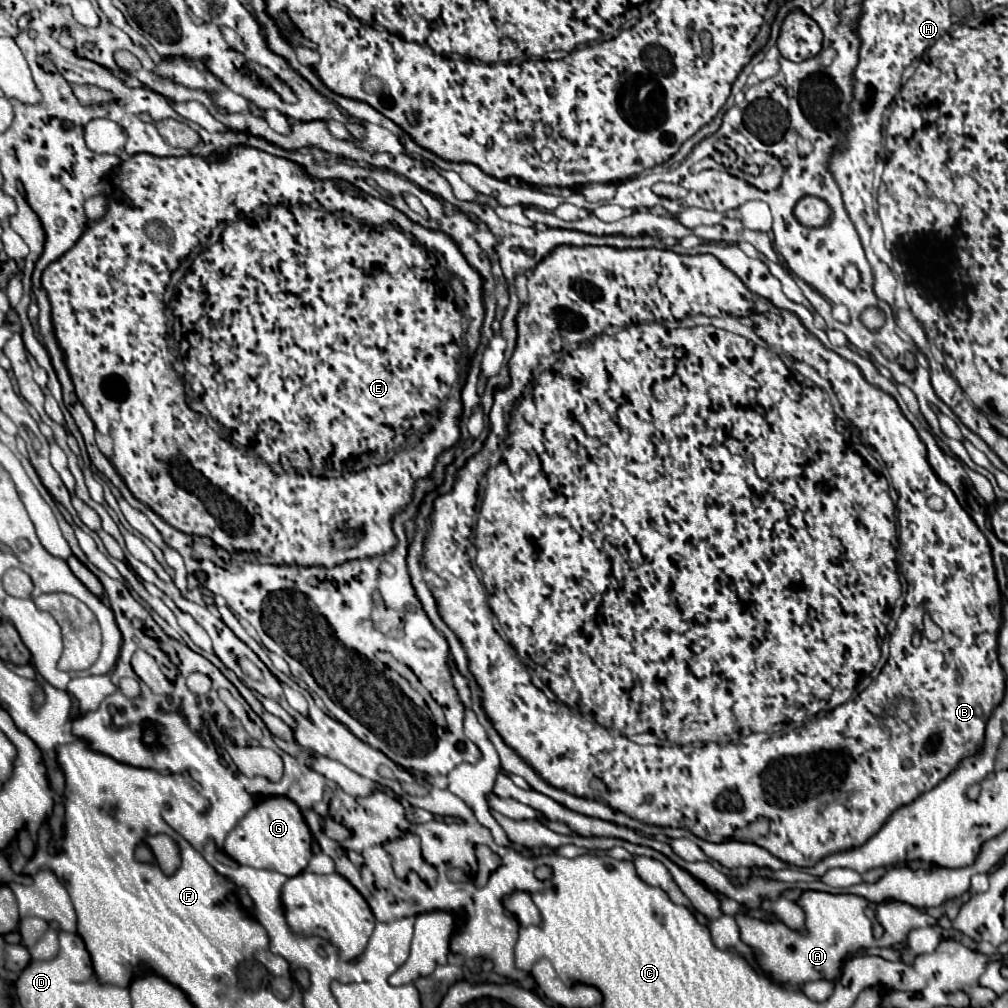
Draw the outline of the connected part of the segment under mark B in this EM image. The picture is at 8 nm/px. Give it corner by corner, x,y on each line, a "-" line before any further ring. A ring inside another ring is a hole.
563,245
563,247
557,247
557,249
555,249
555,251
553,251
553,253
551,253
551,255
549,255
549,257
545,257
545,259
543,259
543,261
541,261
541,263
539,263
539,265
537,265
537,267
535,267
535,269
533,269
533,271
531,271
531,275
529,275
529,281
527,281
527,287
529,287
529,299
527,299
527,301
525,301
525,303
523,303
523,305
521,305
521,309
519,309
519,315
517,315
517,329
519,329
519,337
517,337
517,349
515,349
515,353
513,353
513,357
511,357
511,361
509,361
509,373
511,373
511,387
509,387
509,389
505,389
505,391
497,391
497,393
495,393
495,403
493,403
493,409
491,409
491,415
489,415
489,419
491,419
491,435
493,435
493,439
497,439
497,435
501,435
501,415
509,415
509,411
511,411
511,409
513,409
513,407
515,407
515,405
517,405
517,401
518,401
518,399
519,399
519,401
521,401
521,403
519,403
519,405
517,405
517,407
515,407
515,409
513,409
513,411
511,411
511,419
509,419
509,435
507,435
507,437
505,437
505,441
503,441
503,447
505,447
505,453
503,453
503,457
501,457
501,463
499,463
499,465
497,465
497,467
491,467
491,465
489,465
489,455
483,455
483,453
479,453
479,455
475,455
475,457
473,457
473,459
471,459
471,461
469,461
469,463
467,463
467,465
465,465
465,467
463,467
463,469
461,469
461,471
459,471
459,479
457,479
457,483
455,483
455,487
453,487
453,491
451,491
451,493
449,493
449,495
443,495
443,497
439,497
439,499
437,499
437,501
435,501
435,511
433,511
433,515
431,515
431,533
429,533
429,535
427,535
427,539
425,539
425,555
423,555
423,565
425,565
425,567
427,567
427,569
433,569
433,571
435,571
435,573
437,573
437,575
439,575
439,577
443,577
443,579
445,579
445,581
447,581
447,587
445,587
445,589
433,589
433,595
435,595
435,599
437,599
437,605
439,605
439,607
441,607
441,617
443,617
443,619
445,619
445,623
449,623
449,627
453,627
453,631
457,631
457,637
459,637
459,639
461,639
461,643
465,643
465,651
467,651
467,655
469,655
469,671
471,671
471,673
473,673
473,675
475,675
475,679
477,679
477,683
479,683
479,687
481,687
481,691
483,691
483,707
485,707
485,711
489,711
489,719
493,719
493,725
495,725
495,727
497,727
497,731
499,731
499,735
501,735
501,737
503,737
503,739
505,739
505,743
509,743
509,747
513,747
513,749
515,749
515,751
517,751
517,753
519,753
519,755
521,755
521,757
523,757
523,759
525,759
525,761
527,761
527,763
529,763
529,765
531,765
531,767
533,767
533,769
535,769
535,771
537,771
537,773
539,773
539,775
541,775
541,777
543,777
543,779
545,779
545,781
547,781
547,783
551,783
551,785
553,785
553,787
557,787
557,789
565,789
565,791
569,791
569,793
573,793
573,795
575,795
575,793
577,793
577,795
581,795
581,797
593,797
593,789
591,789
591,787
589,787
589,781
591,781
591,779
593,779
593,777
599,777
599,779
603,779
603,781
605,781
605,785
607,785
607,791
605,791
605,795
601,795
601,799
603,799
603,801
605,801
605,803
609,803
609,805
611,805
611,807
613,807
613,809
617,809
617,811
621,811
621,813
625,813
625,815
633,815
633,819
641,819
641,821
643,821
643,823
649,823
649,825
659,825
659,827
681,827
681,829
689,829
689,831
693,831
693,833
695,833
695,835
701,835
701,839
713,839
713,841
715,841
715,843
719,843
719,841
725,841
725,839
735,839
735,837
739,837
739,835
741,835
741,839
745,839
745,841
751,841
751,839
755,839
755,843
757,843
757,845
763,845
763,847
765,847
765,849
769,849
769,851
771,851
771,853
773,853
773,855
775,855
775,857
779,857
779,859
783,859
783,861
785,861
785,863
789,863
789,865
797,865
797,867
813,867
813,865
815,865
815,863
819,863
819,861
821,861
821,859
823,859
823,857
829,857
829,855
833,855
833,853
841,853
841,851
849,851
849,849
853,849
853,847
861,847
861,843
865,843
865,839
869,839
869,835
873,835
873,831
877,831
877,827
881,827
881,823
885,823
885,819
887,819
887,817
889,817
889,815
891,815
891,813
893,813
893,811
897,811
897,809
899,809
899,807
903,807
903,805
909,805
909,803
911,803
911,801
913,801
913,799
917,799
917,797
919,797
919,795
923,795
923,793
925,793
925,791
931,791
931,789
933,789
933,787
935,787
935,785
937,785
937,783
939,783
939,781
941,781
941,779
945,779
945,777
947,777
947,775
949,775
949,773
951,773
951,771
955,771
955,769
957,769
957,767
959,767
959,763
961,763
961,761
963,761
963,759
965,759
965,757
971,757
971,755
977,755
977,753
979,753
979,749
981,749
981,747
983,747
983,743
985,743
985,725
987,725
987,719
989,719
989,717
991,717
991,713
993,713
993,709
995,709
995,707
997,707
997,705
1001,705
1001,701
1003,701
1003,695
1005,695
1005,673
1003,673
1003,667
1001,667
1001,665
999,665
999,661
997,661
997,635
999,635
999,629
1001,629
1001,623
1003,623
1003,615
1001,615
1001,607
1003,607
1003,597
1001,597
1001,591
999,591
999,583
997,583
997,577
995,577
995,567
993,567
993,555
991,555
991,547
989,547
989,543
987,543
987,539
985,539
985,535
983,535
983,533
981,533
981,531
979,531
979,527
977,527
977,525
975,525
975,521
973,521
973,519
971,519
971,517
969,517
969,515
967,515
967,513
965,513
965,509
963,509
963,507
961,507
961,505
959,505
959,501
957,501
957,499
955,499
955,495
953,495
953,491
951,491
951,489
949,489
949,485
945,485
945,483
943,483
943,481
941,481
941,479
939,479
939,477
937,477
937,475
935,475
935,473
933,473
933,469
931,469
931,465
929,465
929,461
927,461
927,449
925,449
925,445
923,445
923,441
921,441
921,439
919,439
919,435
917,435
917,431
915,431
915,427
913,427
913,425
911,425
911,423
909,423
909,421
907,421
907,419
905,419
905,415
903,415
903,413
901,413
901,409
899,409
899,405
897,405
897,401
895,401
895,399
893,399
893,397
891,397
891,395
887,395
887,393
885,393
885,391
881,391
881,389
877,389
877,387
873,387
873,385
869,385
869,383
867,383
867,381
865,381
865,377
863,377
863,373
861,373
861,371
859,371
859,369
857,369
857,365
853,365
853,363
849,363
849,361
845,361
845,359
843,359
843,357
839,357
839,355
837,355
837,353
833,353
833,351
831,351
831,349
827,349
827,347
825,347
825,345
823,345
823,343
821,343
821,341
819,341
819,339
817,339
817,337
815,337
815,335
813,335
813,333
809,333
809,331
807,331
807,329
805,329
805,327
803,327
803,323
801,323
801,321
799,321
799,317
797,317
797,315
793,315
793,313
791,313
791,311
785,311
785,309
777,309
777,307
775,307
775,305
771,305
771,303
769,303
769,301
763,301
763,303
765,303
765,305
767,305
767,307
769,307
769,315
767,315
767,313
765,313
765,314
753,314
753,313
752,313
752,311
751,311
751,307
753,307
753,303
755,303
755,301
761,301
761,299
759,299
759,297
757,297
757,295
755,295
755,293
751,293
751,291
749,291
749,289
747,289
747,287
745,287
745,285
743,285
743,283
741,283
741,281
739,281
739,279
737,279
737,277
735,277
735,275
733,275
733,273
731,273
731,271
729,271
729,269
727,269
727,267
723,267
723,265
721,265
721,261
719,261
719,259
717,259
717,257
713,257
713,255
693,255
693,257
691,257
691,255
677,255
677,253
673,253
673,251
661,251
661,249
623,249
623,251
617,251
617,249
611,249
611,247
569,247
569,245
-
697,313
703,313
703,315
709,315
709,317
721,317
721,316
724,316
724,315
736,315
736,316
738,316
738,317
739,317
739,319
740,319
740,322
741,322
741,323
742,323
742,324
744,324
744,325
747,325
747,326
750,326
750,327
753,327
753,328
754,328
754,330
755,330
755,332
756,332
756,334
757,334
757,335
758,335
758,336
759,336
759,337
760,337
760,338
761,338
761,339
763,339
763,340
764,340
764,341
765,341
765,342
766,342
766,344
767,344
767,346
768,346
768,347
769,347
769,348
771,348
771,349
763,349
763,347
757,347
757,345
753,345
753,343
751,343
751,341
747,341
747,339
743,339
743,337
739,337
739,335
733,335
733,333
727,333
727,331
721,331
721,329
715,329
715,327
711,327
711,325
709,325
709,327
679,327
679,321
681,321
681,319
685,319
685,317
689,317
689,315
697,315
-
549,355
555,355
555,357
557,357
557,363
555,363
555,365
553,365
553,369
549,369
549,371
543,371
543,373
541,373
541,375
539,375
539,379
537,379
537,381
535,381
535,385
533,385
533,399
531,399
531,403
527,403
527,401
525,401
525,399
521,399
521,391
523,391
523,389
525,389
525,387
527,387
527,385
529,385
529,381
531,381
531,379
533,379
533,377
535,377
535,369
537,369
537,367
539,367
539,357
549,357
-
779,355
785,355
785,357
789,357
789,359
793,359
793,361
803,361
803,363
807,363
807,365
811,365
811,367
813,367
813,369
815,369
815,371
817,371
817,373
819,373
819,375
821,375
821,377
825,377
825,379
827,379
827,381
831,381
831,385
833,385
833,391
835,391
835,395
837,395
837,399
839,399
839,403
841,403
841,405
843,405
843,411
845,411
845,417
847,417
847,419
845,419
845,421
843,421
843,419
839,419
839,417
837,417
837,415
835,415
835,413
833,413
833,409
831,409
831,403
829,403
829,395
827,395
827,391
825,391
825,389
819,389
819,387
815,387
815,385
813,385
813,383
811,383
811,381
809,381
809,379
805,379
805,377
803,377
803,375
801,375
801,373
797,373
797,371
791,371
791,369
789,369
789,367
785,367
785,363
783,363
783,361
781,361
781,357
779,357
-
861,433
863,433
863,441
865,441
865,443
867,443
867,445
871,445
871,447
873,447
873,449
875,449
875,451
877,451
877,453
879,453
879,455
881,455
881,457
883,457
883,461
885,461
885,465
887,465
887,467
889,467
889,475
891,475
891,481
893,481
893,483
897,483
897,493
899,493
899,501
897,501
897,503
896,503
896,508
897,508
897,509
899,509
899,551
901,551
901,553
903,553
903,561
901,561
901,573
903,573
903,575
902,575
902,574
900,574
900,581
901,581
901,583
902,583
902,595
901,595
901,583
899,583
899,577
897,577
897,561
895,561
895,559
897,559
897,551
895,551
895,549
897,549
897,533
895,533
895,517
893,517
893,501
891,501
891,497
889,497
889,491
887,491
887,489
889,489
889,485
887,485
887,479
885,479
885,477
883,477
883,475
881,475
881,473
879,473
879,467
877,467
877,463
875,463
875,459
873,459
873,455
871,455
871,451
869,451
869,449
867,449
867,447
865,447
865,443
861,443
861,439
859,439
859,435
861,435
-
485,471
487,471
487,474
486,474
486,477
487,477
487,481
488,481
488,487
487,487
487,491
486,491
486,493
485,493
485,495
484,495
484,496
483,496
483,498
482,498
482,502
481,502
481,505
480,505
480,508
479,508
479,512
478,512
478,519
477,519
477,523
476,523
476,527
475,527
475,534
474,534
474,544
475,544
475,546
476,546
476,548
477,548
477,549
478,549
478,550
477,550
477,556
476,556
476,558
475,558
475,564
476,564
476,566
477,566
477,567
478,567
478,568
479,568
479,569
480,569
480,571
483,571
483,577
485,577
485,581
491,581
491,579
493,579
493,585
495,585
495,595
491,595
491,597
489,597
489,603
487,603
487,599
485,599
485,591
481,591
481,581
479,581
479,577
477,577
477,573
475,573
475,569
473,569
473,565
471,565
471,559
469,559
469,555
467,555
467,549
469,549
469,545
471,545
471,539
473,539
473,523
475,523
475,511
477,511
477,501
479,501
479,495
477,495
477,491
479,491
479,483
481,483
481,479
485,479
-
931,493
933,493
933,495
939,495
939,497
941,497
941,499
943,499
943,501
945,501
945,507
943,507
943,509
941,509
941,511
933,511
933,509
929,509
929,507
927,507
927,503
925,503
925,499
927,499
927,497
929,497
929,495
931,495
-
563,601
565,601
565,605
567,605
567,607
565,607
565,611
559,611
559,603
563,603
-
927,609
929,609
929,613
931,613
931,615
933,615
933,617
935,617
935,621
937,621
937,617
939,617
939,615
941,615
941,617
939,617
939,625
943,625
943,631
945,631
945,633
943,633
943,643
933,643
933,651
935,651
935,657
929,657
929,659
927,659
927,657
921,657
921,655
927,655
927,653
925,653
925,651
927,651
927,647
925,647
925,645
927,645
927,641
925,641
925,637
919,637
919,625
921,625
921,617
923,617
923,613
925,613
925,611
927,611
-
493,613
495,613
495,615
497,615
497,617
499,617
499,623
501,623
501,627
503,627
503,629
505,629
505,633
507,633
507,637
509,637
509,639
511,639
511,643
513,643
513,647
515,647
515,649
517,649
517,651
513,651
513,647
511,647
511,645
509,645
509,643
507,643
507,641
503,641
503,639
501,639
501,635
499,635
499,633
497,633
497,631
495,631
495,627
493,627
-
888,644
889,644
889,647
891,647
891,655
889,655
889,659
887,659
887,661
879,661
879,657
881,657
881,655
877,655
877,653
881,653
881,649
882,649
882,650
883,650
883,653
885,653
885,654
886,654
886,653
887,653
887,650
888,650
-
525,665
527,665
527,667
531,667
531,669
535,669
535,673
537,673
537,675
539,675
539,676
540,676
540,678
541,678
541,679
542,679
542,680
543,680
543,681
544,681
544,682
545,682
545,683
547,683
547,684
548,684
548,685
549,685
549,687
550,687
550,689
551,689
551,691
553,691
553,693
563,693
563,703
565,703
565,705
559,705
559,703
555,703
555,701
549,701
549,699
547,699
547,697
545,697
545,693
543,693
543,691
539,691
539,689
537,689
537,687
535,687
535,685
533,685
533,683
531,683
531,675
529,675
529,671
527,671
527,667
525,667
-
872,681
873,681
873,683
877,683
877,685
873,685
873,687
877,687
877,689
865,689
865,688
867,688
867,687
868,687
868,686
869,686
869,685
870,685
870,684
871,684
871,682
872,682
-
567,707
569,707
569,709
579,709
579,711
581,711
581,713
585,713
585,715
589,715
589,717
591,717
591,719
589,719
589,717
583,717
583,715
579,715
579,717
577,717
577,713
573,713
573,711
567,711
-
609,729
617,729
617,731
619,731
619,733
621,733
621,735
619,735
619,737
613,737
613,735
611,735
611,733
609,733
-
635,733
653,733
653,735
657,735
657,737
659,737
659,739
667,739
667,741
671,741
671,743
667,743
667,745
645,745
645,747
643,747
643,745
637,745
637,743
633,743
633,741
629,741
629,739
625,739
625,737
623,737
623,735
635,735
-
767,765
769,765
769,797
767,797
767,781
765,781
765,771
767,771
-
761,819
767,819
767,821
769,821
769,827
767,827
767,831
765,831
765,833
753,833
753,831
751,831
751,827
755,827
755,823
757,823
757,821
761,821

